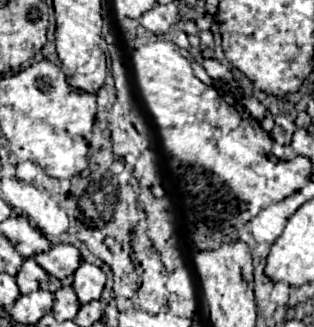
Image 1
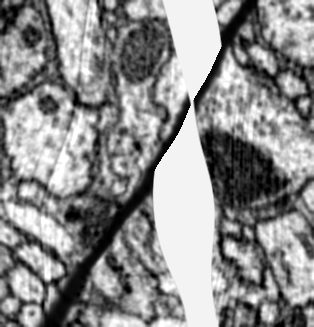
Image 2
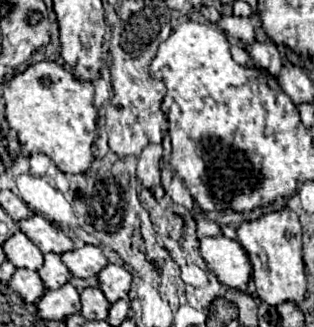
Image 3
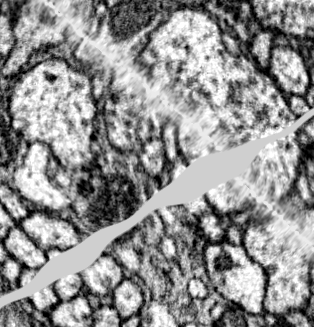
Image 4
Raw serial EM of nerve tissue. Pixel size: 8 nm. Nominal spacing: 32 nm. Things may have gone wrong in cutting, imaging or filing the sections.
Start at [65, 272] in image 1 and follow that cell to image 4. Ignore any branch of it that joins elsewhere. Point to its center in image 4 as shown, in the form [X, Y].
[100, 279]

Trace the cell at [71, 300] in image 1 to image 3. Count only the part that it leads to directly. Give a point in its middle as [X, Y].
[95, 307]

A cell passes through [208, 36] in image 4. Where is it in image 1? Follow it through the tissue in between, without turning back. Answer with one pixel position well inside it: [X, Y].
[192, 168]

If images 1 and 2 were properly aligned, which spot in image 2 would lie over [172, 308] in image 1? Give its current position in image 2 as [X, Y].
[174, 310]

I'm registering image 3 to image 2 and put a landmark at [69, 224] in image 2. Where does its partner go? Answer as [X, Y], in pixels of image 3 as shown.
[75, 203]

